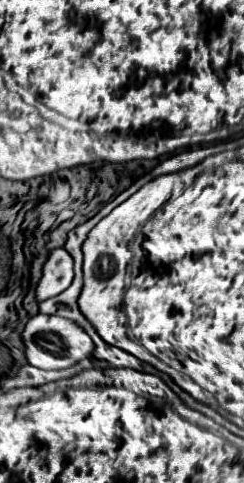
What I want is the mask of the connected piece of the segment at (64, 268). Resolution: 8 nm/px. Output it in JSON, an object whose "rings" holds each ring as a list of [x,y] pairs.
{"rings":[[[56,248],[50,252],[44,264],[44,276],[36,288],[36,298],[46,300],[64,292],[74,278],[74,258],[66,248]]]}

